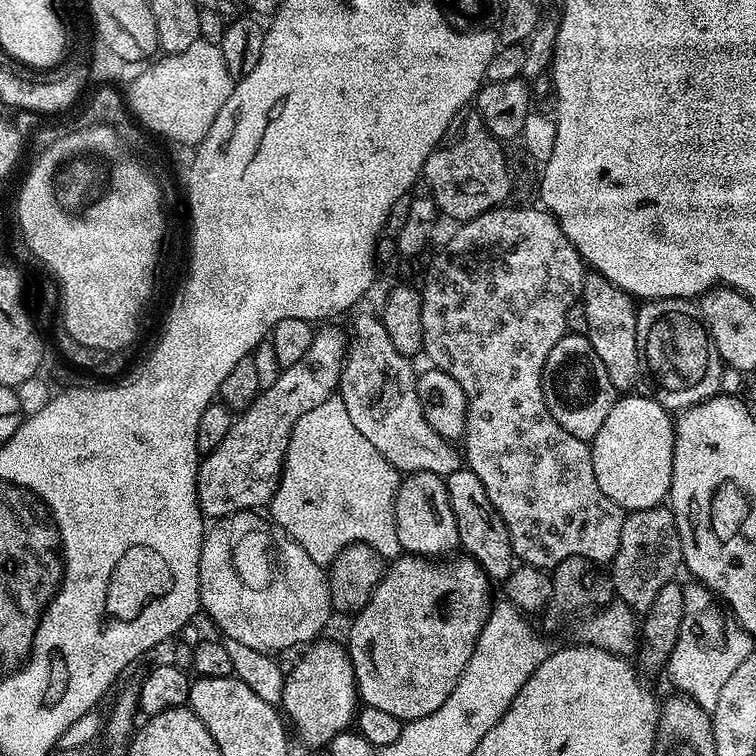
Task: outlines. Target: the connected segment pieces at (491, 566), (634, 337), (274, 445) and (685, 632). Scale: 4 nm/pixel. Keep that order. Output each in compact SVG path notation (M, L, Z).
M461 466L456 473L446 477L450 494L450 510L454 510L454 522L458 526L460 548L493 582L507 581L514 569L514 557L510 546L510 534L506 530L506 522L502 522L502 514L494 510L494 502L490 502L490 494L486 494L486 486L478 479L478 474L471 472L467 466Z
M588 274L584 278L582 303L586 312L586 320L589 322L588 341L594 346L598 358L602 358L602 366L606 366L606 374L610 374L610 382L616 387L617 393L631 393L635 389L632 387L635 386L636 379L641 379L642 376L638 354L638 330L636 329L637 301L618 286L614 286L614 282L595 274Z
M332 326L321 327L324 329L315 333L306 354L294 366L283 369L274 386L263 389L256 401L233 419L222 442L201 459L196 493L205 517L232 516L235 512L260 510L270 504L283 474L287 440L295 422L314 406L337 395L340 387L346 344L340 341L338 329L328 327Z
M699 582L684 584L684 613L678 642L666 665L677 693L689 696L702 710L711 714L718 703L718 694L726 686L726 678L754 650L754 638L736 623L722 607L721 601Z

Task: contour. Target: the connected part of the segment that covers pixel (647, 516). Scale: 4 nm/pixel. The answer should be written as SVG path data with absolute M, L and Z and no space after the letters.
M671 507L628 512L622 522L622 542L618 544L618 554L610 561L616 600L630 606L633 612L643 614L652 605L654 598L658 598L662 586L677 579L676 571L681 571L681 568L680 535Z

